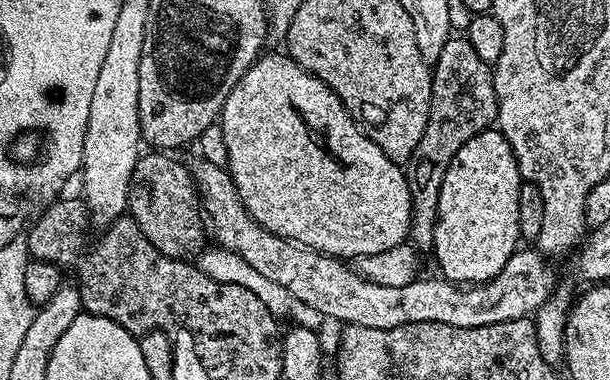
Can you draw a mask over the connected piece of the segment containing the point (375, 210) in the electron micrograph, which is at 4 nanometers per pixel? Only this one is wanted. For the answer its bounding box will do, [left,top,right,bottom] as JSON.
[218,54,412,261]

